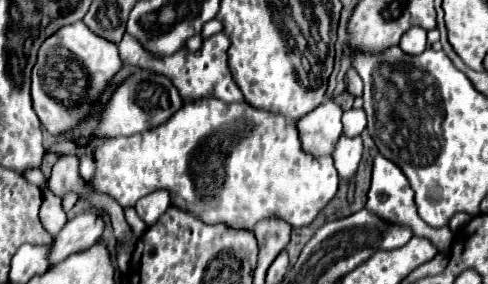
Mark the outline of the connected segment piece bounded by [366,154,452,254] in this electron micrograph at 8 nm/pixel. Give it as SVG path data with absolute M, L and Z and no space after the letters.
M378 154L374 158L374 168L372 168L372 186L370 186L370 192L368 192L368 202L366 202L366 208L378 216L380 220L388 222L388 224L396 224L396 226L408 226L416 236L426 236L436 248L438 252L448 252L446 248L450 248L450 242L452 242L452 230L446 226L446 228L430 228L424 220L420 220L418 212L416 212L416 204L414 204L414 194L412 194L412 188L408 186L408 178L404 178L402 170L390 162L388 158L384 158L382 154Z

